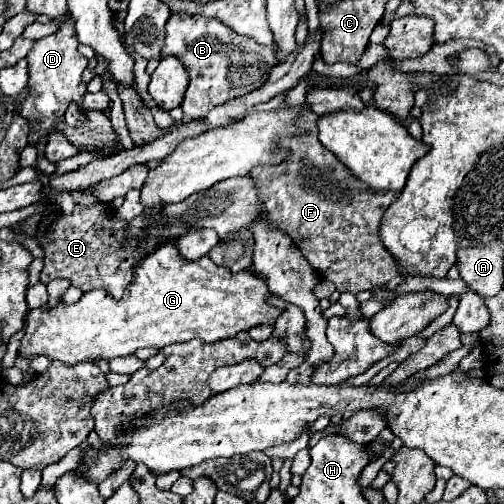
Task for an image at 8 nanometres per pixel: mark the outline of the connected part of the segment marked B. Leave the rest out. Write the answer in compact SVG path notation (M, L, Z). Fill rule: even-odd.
M172 15L168 19L162 57L164 55L176 55L190 75L190 85L180 107L184 115L192 119L204 117L212 107L222 105L228 99L258 89L276 65L272 47L238 35L230 27L216 23L216 19L192 19L190 15ZM230 69L232 75L228 75Z

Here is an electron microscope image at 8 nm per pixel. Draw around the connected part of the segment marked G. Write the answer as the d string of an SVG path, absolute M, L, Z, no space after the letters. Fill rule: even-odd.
M170 241L170 243L162 243L162 245L158 245L152 253L148 253L144 259L140 259L140 263L136 263L132 283L126 287L126 291L124 291L122 299L114 299L114 297L112 297L112 295L108 295L106 291L96 289L96 291L84 293L84 295L80 297L80 301L78 301L78 303L72 303L72 305L58 303L58 305L56 305L56 307L52 307L52 309L46 309L46 307L32 309L32 311L26 315L26 331L24 331L22 345L20 345L18 353L20 353L20 355L24 355L24 357L44 353L44 355L48 355L50 359L58 359L58 361L62 361L62 363L66 363L66 365L76 365L76 363L82 363L82 361L94 361L94 359L98 359L98 357L102 357L102 359L124 357L124 355L134 353L138 347L154 347L154 349L162 349L162 347L166 347L166 345L170 345L170 343L186 343L186 341L192 341L192 339L202 339L204 343L214 343L214 341L220 341L220 339L234 337L234 335L236 335L236 333L240 333L240 331L250 331L250 329L252 329L252 327L256 327L256 325L274 325L274 323L276 323L276 319L280 317L280 309L268 303L268 297L272 297L272 295L274 295L274 293L270 293L270 291L268 291L268 287L266 287L266 279L264 279L262 275L252 273L252 271L248 271L248 269L244 269L244 271L240 271L240 273L232 273L228 267L220 267L220 265L216 265L208 255L200 257L198 261L188 261L188 259L184 259L184 257L180 255L180 251L178 251L176 243L172 243L172 241Z

